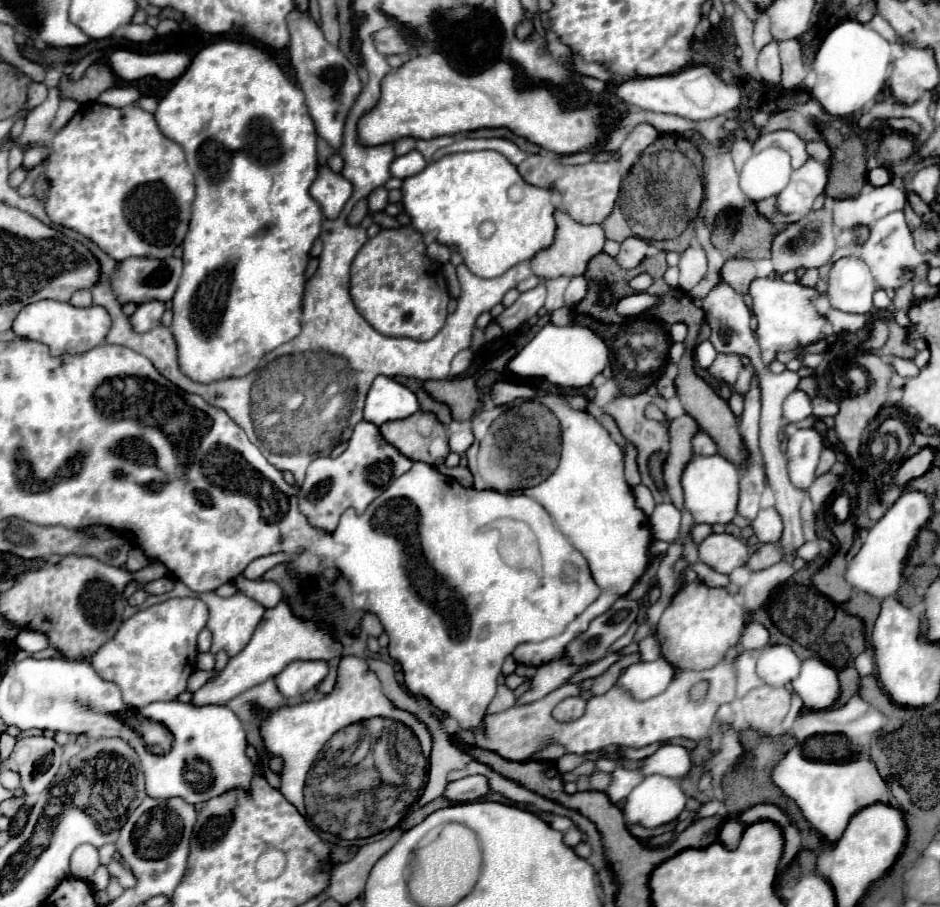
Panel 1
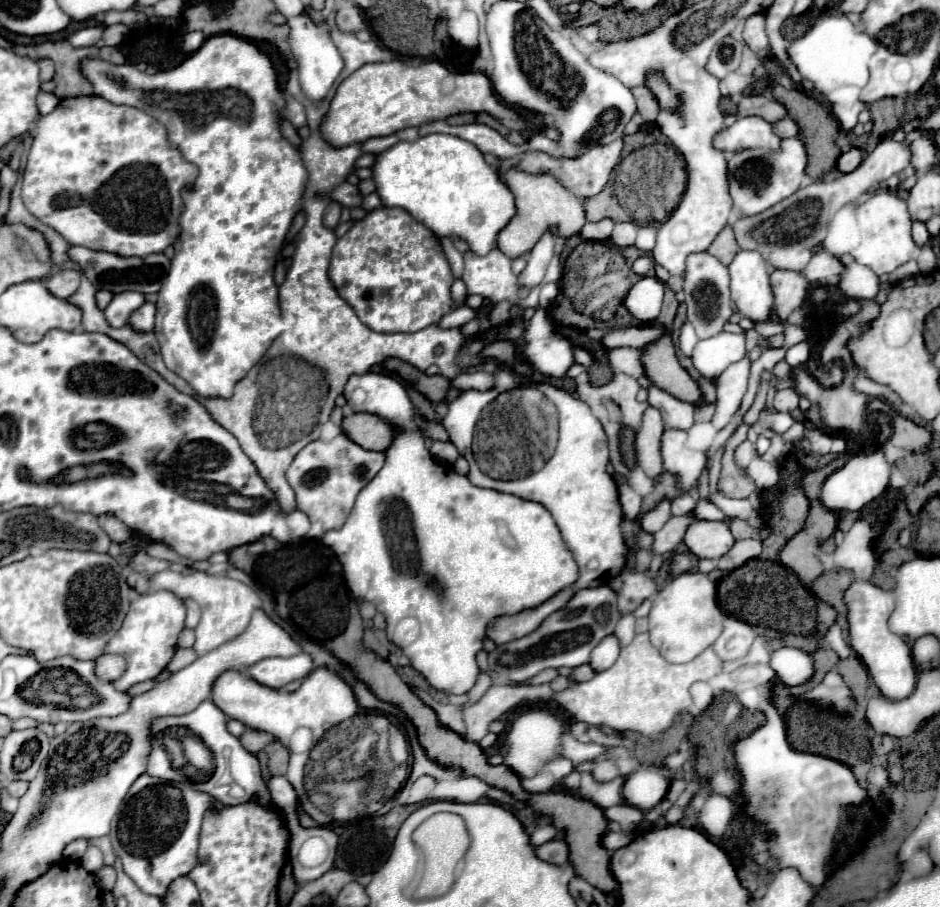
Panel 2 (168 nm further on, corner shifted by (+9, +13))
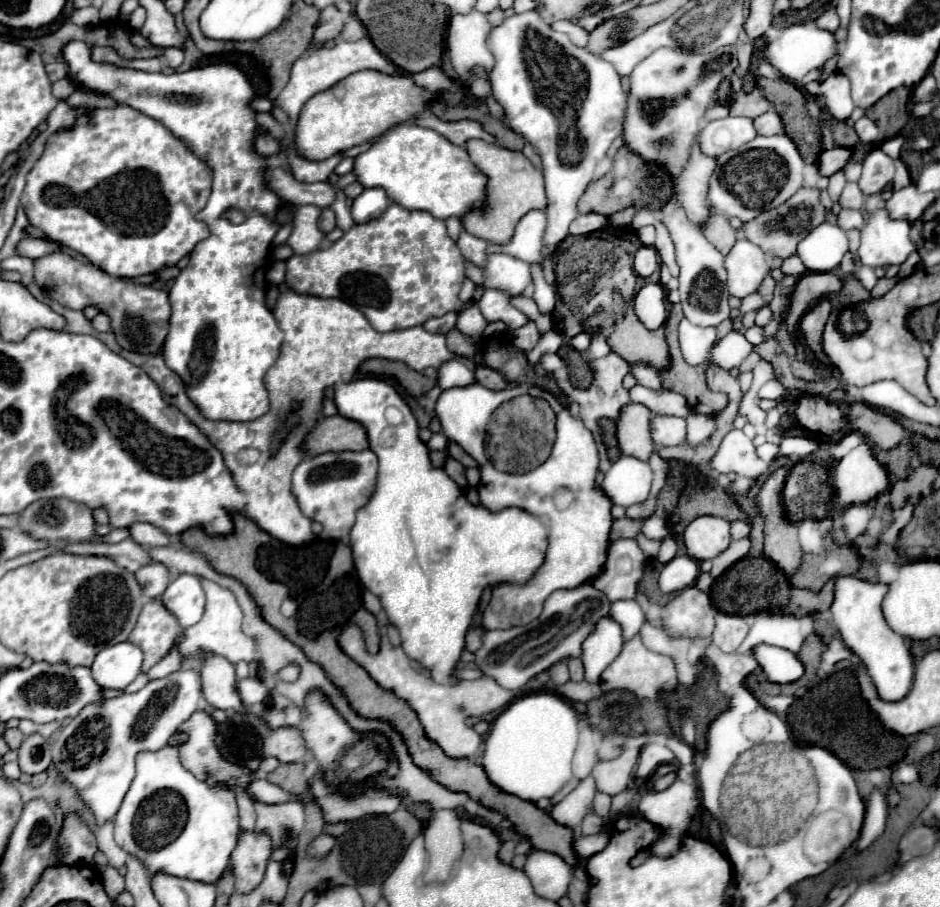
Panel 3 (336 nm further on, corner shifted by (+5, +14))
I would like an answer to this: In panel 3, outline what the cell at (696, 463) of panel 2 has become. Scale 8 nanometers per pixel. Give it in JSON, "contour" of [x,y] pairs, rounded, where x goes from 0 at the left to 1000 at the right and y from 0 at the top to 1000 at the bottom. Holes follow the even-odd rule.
{"contour":[[[697,458],[693,460],[693,482],[697,491],[718,493],[729,488],[729,462]]]}

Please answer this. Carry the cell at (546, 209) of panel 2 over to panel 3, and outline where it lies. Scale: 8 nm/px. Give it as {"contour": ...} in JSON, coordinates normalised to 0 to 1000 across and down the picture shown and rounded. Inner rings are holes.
{"contour":[[[499,153],[495,164],[507,186],[518,195],[518,219],[512,230],[499,233],[490,244],[497,257],[507,259],[522,268],[541,268],[550,244],[565,230],[580,230],[580,204],[578,191],[565,182],[565,178],[554,166],[541,166],[510,153]]]}

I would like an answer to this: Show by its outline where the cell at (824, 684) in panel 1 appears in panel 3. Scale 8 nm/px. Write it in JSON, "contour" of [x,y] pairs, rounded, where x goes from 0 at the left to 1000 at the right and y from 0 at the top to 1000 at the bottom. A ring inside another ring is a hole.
{"contour":[[[810,709],[801,713],[801,724],[820,753],[844,753],[854,744],[854,731],[837,716]]]}

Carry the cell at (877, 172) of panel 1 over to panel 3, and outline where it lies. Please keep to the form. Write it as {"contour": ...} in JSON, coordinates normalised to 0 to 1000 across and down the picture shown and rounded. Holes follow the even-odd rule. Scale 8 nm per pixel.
{"contour":[[[888,162],[888,164],[873,166],[873,171],[869,175],[871,178],[871,191],[878,193],[878,195],[890,191],[893,186],[899,184],[903,173],[905,173],[905,166],[899,164],[899,162]]]}

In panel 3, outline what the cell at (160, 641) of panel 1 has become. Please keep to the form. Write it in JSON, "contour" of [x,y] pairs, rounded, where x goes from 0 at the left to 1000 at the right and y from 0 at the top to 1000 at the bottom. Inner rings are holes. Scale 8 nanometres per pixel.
{"contour":[[[171,663],[156,665],[150,671],[148,685],[137,702],[139,709],[150,713],[152,727],[152,742],[156,742],[167,729],[171,729],[180,716],[186,711],[188,705],[188,685],[173,671]]]}

